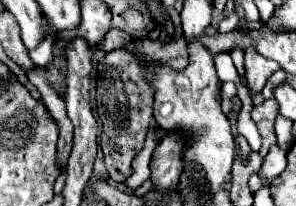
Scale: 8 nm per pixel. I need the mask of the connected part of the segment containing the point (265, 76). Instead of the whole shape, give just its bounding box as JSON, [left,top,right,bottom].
[244,47,280,93]

